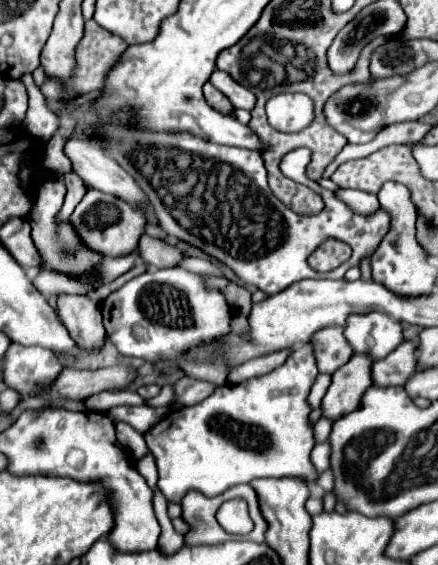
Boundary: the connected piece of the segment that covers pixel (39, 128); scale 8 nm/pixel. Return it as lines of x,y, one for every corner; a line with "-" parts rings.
23,74
21,80
23,80
23,84
27,88
27,94
29,94
29,110
27,110
27,116
23,120
23,128
31,136
41,138
43,142
47,142
49,136
53,136
53,132
59,128
59,120
53,114
51,104
39,92
39,86
33,82
33,76

